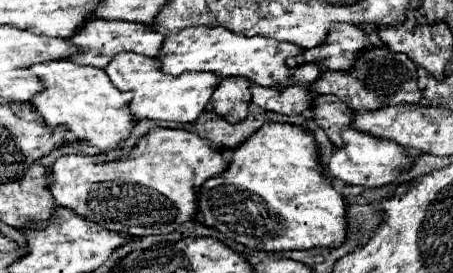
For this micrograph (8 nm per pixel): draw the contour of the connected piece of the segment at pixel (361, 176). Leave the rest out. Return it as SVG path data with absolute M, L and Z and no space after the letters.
M344 129L342 131L342 147L336 147L330 155L330 177L340 179L348 185L360 185L360 187L382 187L386 183L392 183L396 179L396 175L402 169L408 169L412 165L412 153L406 151L404 147L386 141L386 139L378 139L372 137L368 133L360 133L356 129Z

